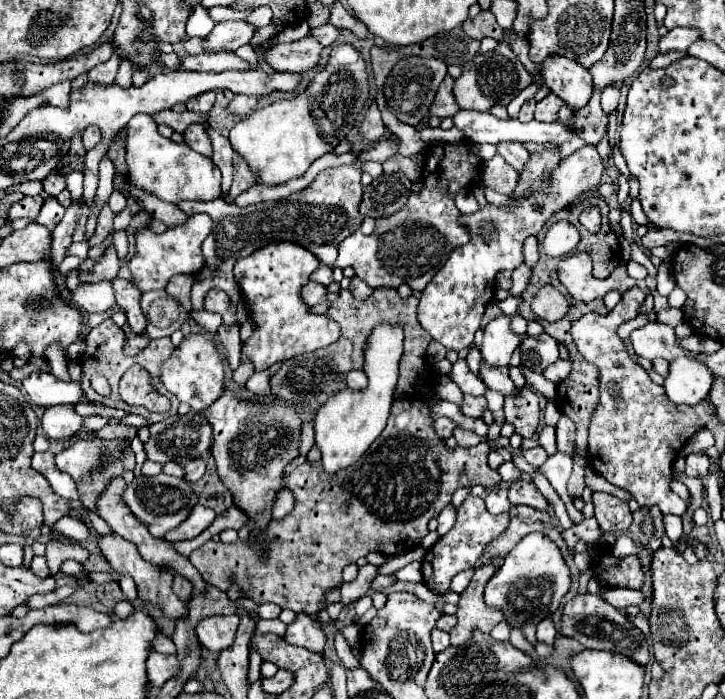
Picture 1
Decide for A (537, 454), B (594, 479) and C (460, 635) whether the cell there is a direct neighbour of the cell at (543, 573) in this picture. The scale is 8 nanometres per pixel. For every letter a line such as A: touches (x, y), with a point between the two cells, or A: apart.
A: apart
B: apart
C: touches (484, 597)

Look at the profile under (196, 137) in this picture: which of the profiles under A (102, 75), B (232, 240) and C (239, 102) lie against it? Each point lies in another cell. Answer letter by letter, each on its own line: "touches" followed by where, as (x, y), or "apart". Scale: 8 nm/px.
A: apart
B: apart
C: apart

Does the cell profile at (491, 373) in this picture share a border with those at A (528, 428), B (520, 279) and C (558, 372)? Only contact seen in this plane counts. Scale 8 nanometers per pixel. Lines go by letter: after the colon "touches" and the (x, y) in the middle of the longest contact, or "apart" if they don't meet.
A: touches (512, 393)
B: apart
C: apart

